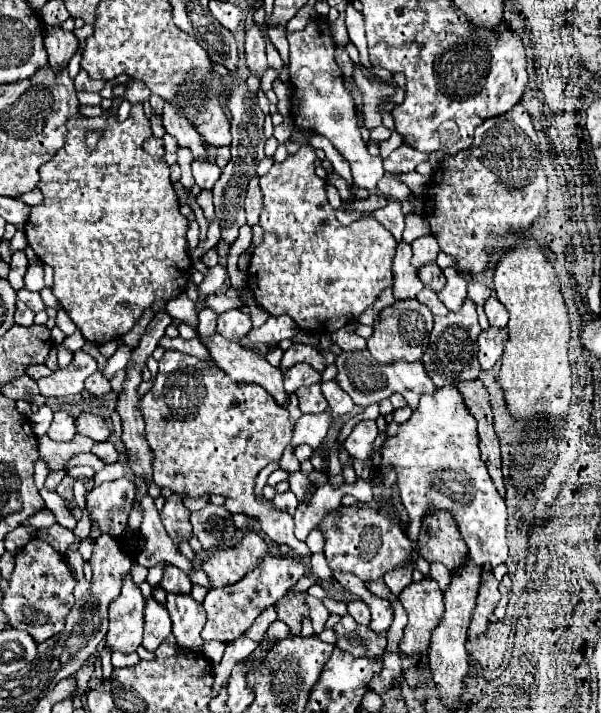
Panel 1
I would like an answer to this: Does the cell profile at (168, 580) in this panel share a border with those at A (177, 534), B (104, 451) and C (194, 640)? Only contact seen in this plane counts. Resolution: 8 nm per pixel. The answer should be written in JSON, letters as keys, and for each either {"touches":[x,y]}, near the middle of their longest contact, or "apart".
{"A":"apart","B":"apart","C":{"touches":[178,593]}}

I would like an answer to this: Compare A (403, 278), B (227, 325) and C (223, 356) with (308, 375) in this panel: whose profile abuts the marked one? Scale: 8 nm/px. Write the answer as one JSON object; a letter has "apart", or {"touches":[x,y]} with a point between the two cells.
{"A":"apart","B":"apart","C":{"touches":[284,386]}}

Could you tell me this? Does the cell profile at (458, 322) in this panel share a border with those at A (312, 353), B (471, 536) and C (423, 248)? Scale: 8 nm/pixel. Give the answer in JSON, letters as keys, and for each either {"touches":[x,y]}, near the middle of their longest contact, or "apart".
{"A":"apart","B":{"touches":[446,385]},"C":"apart"}

